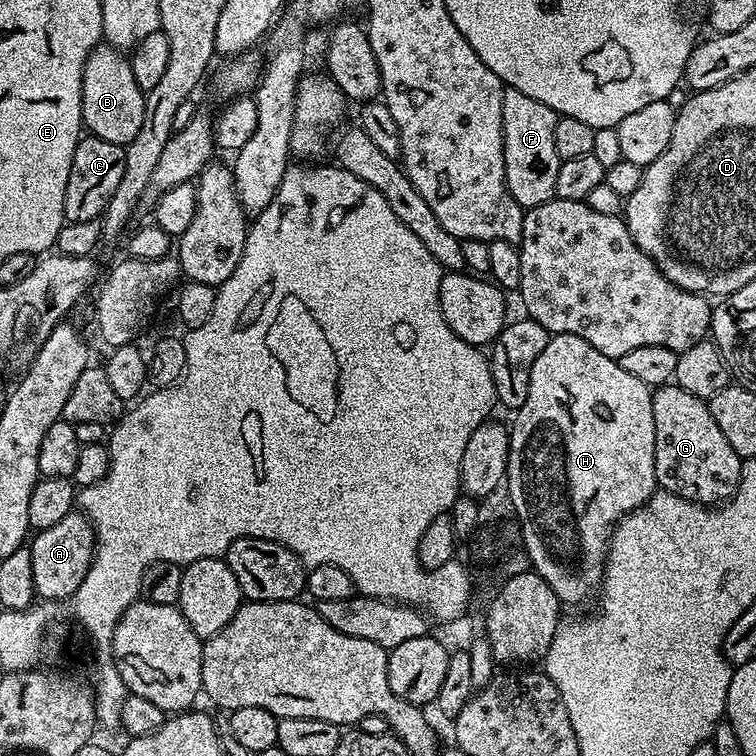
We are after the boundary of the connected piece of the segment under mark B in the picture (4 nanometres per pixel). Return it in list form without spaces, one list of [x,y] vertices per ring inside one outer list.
[[[101,42],[93,48],[86,58],[82,74],[83,127],[91,135],[127,146],[142,126],[145,95],[138,82],[134,82],[131,59],[121,49],[107,42]]]

